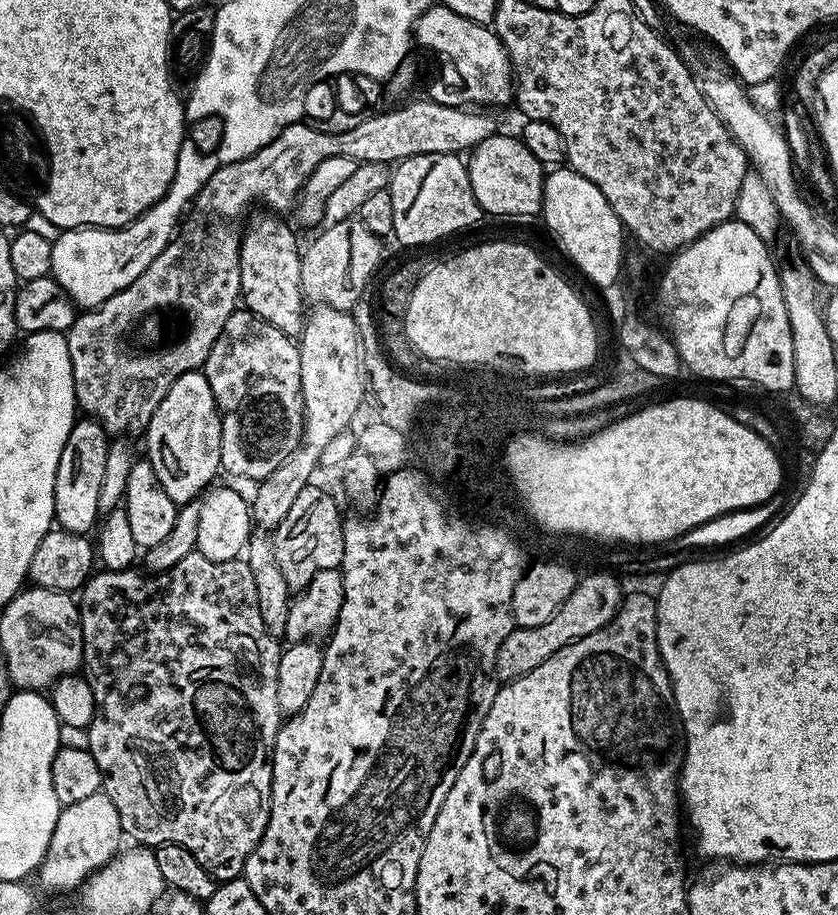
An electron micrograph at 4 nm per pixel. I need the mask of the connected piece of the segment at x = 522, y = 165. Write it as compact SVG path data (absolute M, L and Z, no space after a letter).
M497 134L486 138L481 144L476 145L475 148L471 149L470 155L466 160L468 166L468 173L470 174L470 186L474 190L474 198L480 204L481 213L487 214L488 212L492 216L532 216L541 211L544 207L544 178L546 175L545 165L538 162L538 158L534 158L534 154L530 154L530 150L526 150L523 139L517 138L516 140L512 136L503 136L503 134Z

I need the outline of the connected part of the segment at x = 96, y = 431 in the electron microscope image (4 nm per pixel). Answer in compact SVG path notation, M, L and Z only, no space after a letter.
M91 418L77 419L70 430L70 438L66 438L66 446L62 446L62 458L58 458L58 474L54 478L54 510L55 523L65 532L88 534L97 527L96 519L98 494L101 493L102 476L105 473L107 450L110 437L104 428Z

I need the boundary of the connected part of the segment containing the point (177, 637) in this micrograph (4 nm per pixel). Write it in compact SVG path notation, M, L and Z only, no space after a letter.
M194 551L186 554L186 558L182 558L182 562L178 562L178 566L174 566L168 572L159 573L155 578L152 578L152 581L145 588L140 588L140 576L136 571L135 567L127 568L121 572L97 571L89 576L84 587L79 589L78 592L81 640L84 643L82 672L87 679L90 690L94 690L94 702L96 703L96 713L92 723L87 727L89 734L87 750L94 758L94 762L98 762L98 770L102 774L102 790L108 795L110 802L114 802L114 810L118 810L118 818L120 819L120 831L127 839L129 836L132 842L135 842L137 845L147 846L153 850L159 848L161 844L186 846L186 850L190 850L190 854L194 854L194 858L198 858L198 862L202 862L202 866L217 882L235 880L243 873L246 858L250 858L250 854L258 846L258 842L270 822L270 814L272 813L272 759L274 758L276 739L280 733L282 723L282 709L278 698L278 678L280 677L280 654L282 648L281 645L276 645L277 637L269 632L266 622L262 618L262 606L259 602L256 574L252 570L252 565L243 559L237 558L235 560L227 560L226 562L214 562L210 558L203 556L201 552Z

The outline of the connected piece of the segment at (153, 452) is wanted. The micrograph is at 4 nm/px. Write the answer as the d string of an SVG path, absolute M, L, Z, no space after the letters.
M203 371L187 372L172 383L166 398L158 402L154 418L150 418L147 436L146 458L154 466L154 474L158 474L162 490L170 494L177 506L193 503L197 499L196 495L215 478L216 472L221 471L220 409L216 406L210 382L204 377Z

